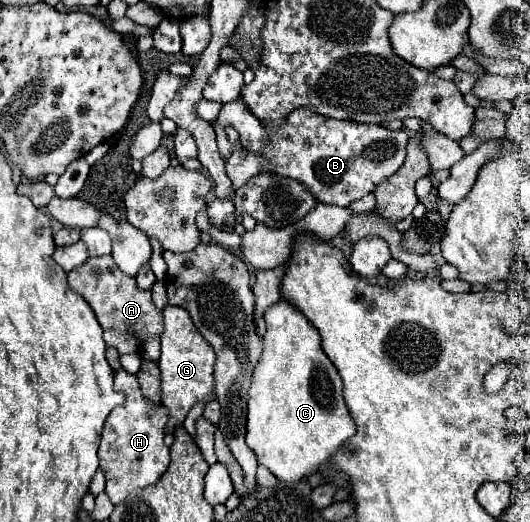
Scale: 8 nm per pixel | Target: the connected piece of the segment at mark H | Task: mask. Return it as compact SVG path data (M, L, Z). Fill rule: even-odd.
M126 370L114 374L114 390L124 392L126 402L114 408L104 424L100 440L100 470L106 476L106 494L114 504L120 504L128 494L154 484L170 464L170 452L164 444L164 426L168 412L162 404L150 404L140 390L138 378Z

